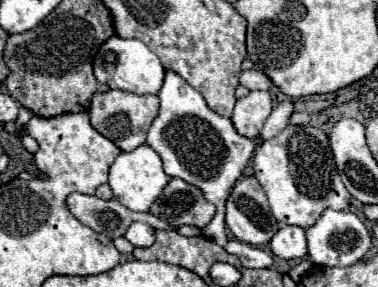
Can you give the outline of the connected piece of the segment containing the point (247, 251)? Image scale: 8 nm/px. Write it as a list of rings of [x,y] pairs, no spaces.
[[[227,241],[225,245],[227,253],[233,253],[241,259],[241,265],[247,269],[269,268],[272,265],[272,256],[258,247],[241,243],[241,241]]]

